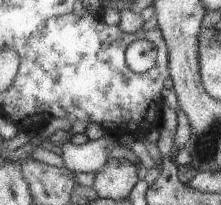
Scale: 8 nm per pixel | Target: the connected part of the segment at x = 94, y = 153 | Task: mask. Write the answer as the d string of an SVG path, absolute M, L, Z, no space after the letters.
M105 132L103 137L88 141L84 145L75 145L70 141L63 143L58 149L64 161L64 166L77 174L98 173L108 162L109 154L117 138Z

